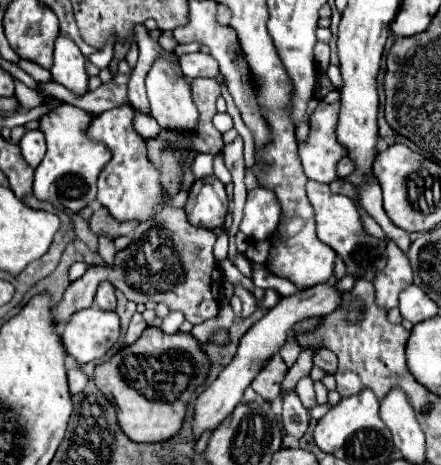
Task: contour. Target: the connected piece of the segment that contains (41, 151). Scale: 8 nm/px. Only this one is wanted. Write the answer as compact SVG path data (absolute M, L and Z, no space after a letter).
M28 130L28 132L22 136L22 140L20 140L20 148L22 148L24 160L26 160L32 168L36 168L36 166L42 162L44 154L46 154L44 132L40 132L40 130Z

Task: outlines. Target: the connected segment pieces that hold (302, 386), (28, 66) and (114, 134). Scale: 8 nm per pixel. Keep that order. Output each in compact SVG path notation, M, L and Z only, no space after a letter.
M304 376L298 384L296 384L296 392L302 400L302 404L310 410L316 406L316 396L314 396L314 386L312 386L312 378L310 376Z
M20 60L18 66L20 66L24 72L28 72L36 82L52 82L52 74L50 74L50 70L44 70L44 68L40 68L38 64L34 64L34 62Z
M118 106L108 112L102 112L96 116L90 126L86 128L86 134L90 140L102 142L110 148L112 160L98 178L98 202L108 208L108 212L116 220L148 220L152 218L162 206L162 192L158 186L158 170L150 166L146 158L146 146L140 134L132 128L132 106Z

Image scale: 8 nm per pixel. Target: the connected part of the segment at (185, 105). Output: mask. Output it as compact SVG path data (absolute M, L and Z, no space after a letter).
M156 60L152 70L146 76L146 92L150 100L150 114L156 118L156 122L164 128L174 130L194 130L198 120L198 110L192 100L192 84L186 80L182 72L176 70L174 64L168 64L168 60Z

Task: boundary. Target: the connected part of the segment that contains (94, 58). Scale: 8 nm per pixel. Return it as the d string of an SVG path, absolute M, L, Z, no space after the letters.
M106 44L106 48L96 50L88 60L90 60L94 66L98 66L100 70L102 70L102 68L108 68L108 64L110 64L110 60L112 60L112 46L114 46L114 44Z

